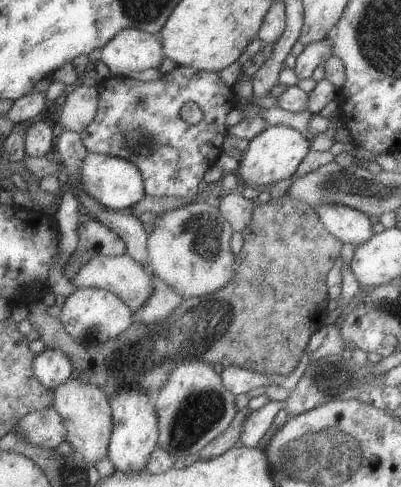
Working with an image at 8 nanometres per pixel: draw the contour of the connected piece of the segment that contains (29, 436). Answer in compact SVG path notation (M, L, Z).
M52 406L34 413L27 413L19 419L13 430L33 446L46 449L54 449L66 440L63 419Z

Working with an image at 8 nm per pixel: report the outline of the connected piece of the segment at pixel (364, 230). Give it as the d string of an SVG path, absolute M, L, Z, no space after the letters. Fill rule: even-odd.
M321 203L314 211L326 232L342 243L348 242L356 247L373 234L368 216L357 209L339 203Z

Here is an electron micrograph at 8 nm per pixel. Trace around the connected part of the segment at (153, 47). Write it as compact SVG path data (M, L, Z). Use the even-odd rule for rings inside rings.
M137 29L115 33L101 48L100 59L113 77L128 77L147 68L158 68L163 59L157 36Z

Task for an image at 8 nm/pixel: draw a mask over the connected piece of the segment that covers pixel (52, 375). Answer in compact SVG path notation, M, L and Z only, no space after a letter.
M47 346L42 353L34 355L32 360L32 375L49 390L69 378L73 369L66 354Z

